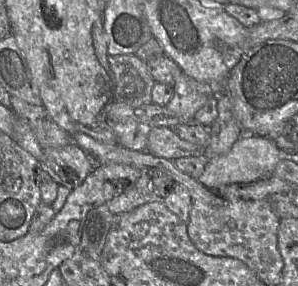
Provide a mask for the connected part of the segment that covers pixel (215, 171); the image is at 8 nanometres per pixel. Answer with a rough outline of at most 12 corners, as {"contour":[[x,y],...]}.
{"contour":[[243,134],[229,152],[206,161],[207,189],[271,175],[281,151]]}

